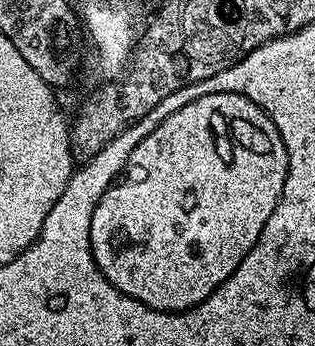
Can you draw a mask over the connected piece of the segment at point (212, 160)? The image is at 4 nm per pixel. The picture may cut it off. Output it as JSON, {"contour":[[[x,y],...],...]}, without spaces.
{"contour":[[[219,92],[194,98],[194,102],[186,102],[182,110],[174,110],[174,114],[166,118],[166,122],[154,126],[154,130],[150,130],[150,134],[146,134],[146,138],[142,138],[142,142],[134,146],[116,183],[109,186],[106,194],[102,194],[98,206],[94,206],[94,218],[90,218],[90,246],[94,262],[104,277],[122,294],[159,312],[189,312],[190,309],[197,308],[203,300],[208,300],[210,294],[214,294],[214,290],[218,290],[218,286],[222,286],[222,282],[226,282],[226,278],[230,278],[234,270],[238,270],[242,258],[250,254],[254,242],[258,242],[262,234],[262,226],[266,226],[270,214],[274,214],[274,206],[278,206],[287,173],[286,146],[274,122],[258,105],[250,102],[250,98],[233,92]]]}

